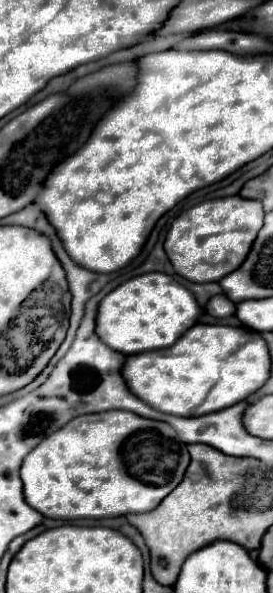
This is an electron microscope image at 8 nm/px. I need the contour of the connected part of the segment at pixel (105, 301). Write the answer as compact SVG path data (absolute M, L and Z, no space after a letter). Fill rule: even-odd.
M148 272L126 280L102 298L96 314L96 334L116 352L126 356L140 354L170 348L188 328L198 322L200 314L202 310L190 290L164 272Z

